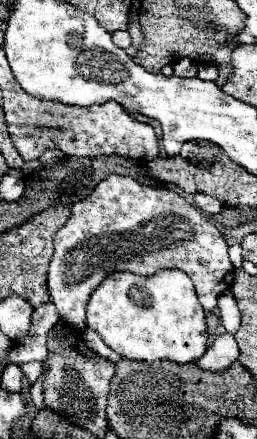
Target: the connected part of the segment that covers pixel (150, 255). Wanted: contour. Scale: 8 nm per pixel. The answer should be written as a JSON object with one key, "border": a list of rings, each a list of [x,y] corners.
{"border":[[[108,176],[102,180],[88,198],[72,206],[72,216],[54,236],[54,254],[48,270],[48,290],[52,302],[60,314],[60,320],[72,328],[82,330],[86,316],[86,302],[94,288],[112,272],[132,272],[138,276],[154,276],[156,272],[178,268],[186,272],[198,292],[200,304],[206,312],[216,308],[216,300],[232,284],[228,242],[220,228],[204,216],[196,206],[186,202],[180,194],[170,188],[152,188],[138,184],[134,178]]]}

